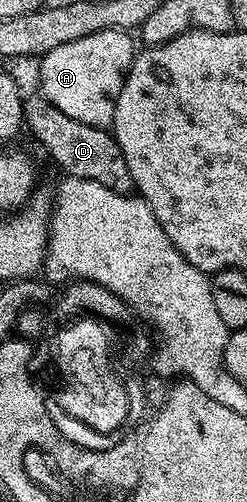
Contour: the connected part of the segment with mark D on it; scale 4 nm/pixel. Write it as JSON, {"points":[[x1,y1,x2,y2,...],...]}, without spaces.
{"points":[[41,94,27,95,22,105,22,119,25,127,30,128,38,144,59,164,67,176,88,178,92,182,100,182,100,186,108,186,117,192,129,193,132,185,128,162,124,162,124,154,107,129,88,126,84,122,76,122,68,118,68,114,56,110,52,102,48,102]]}

